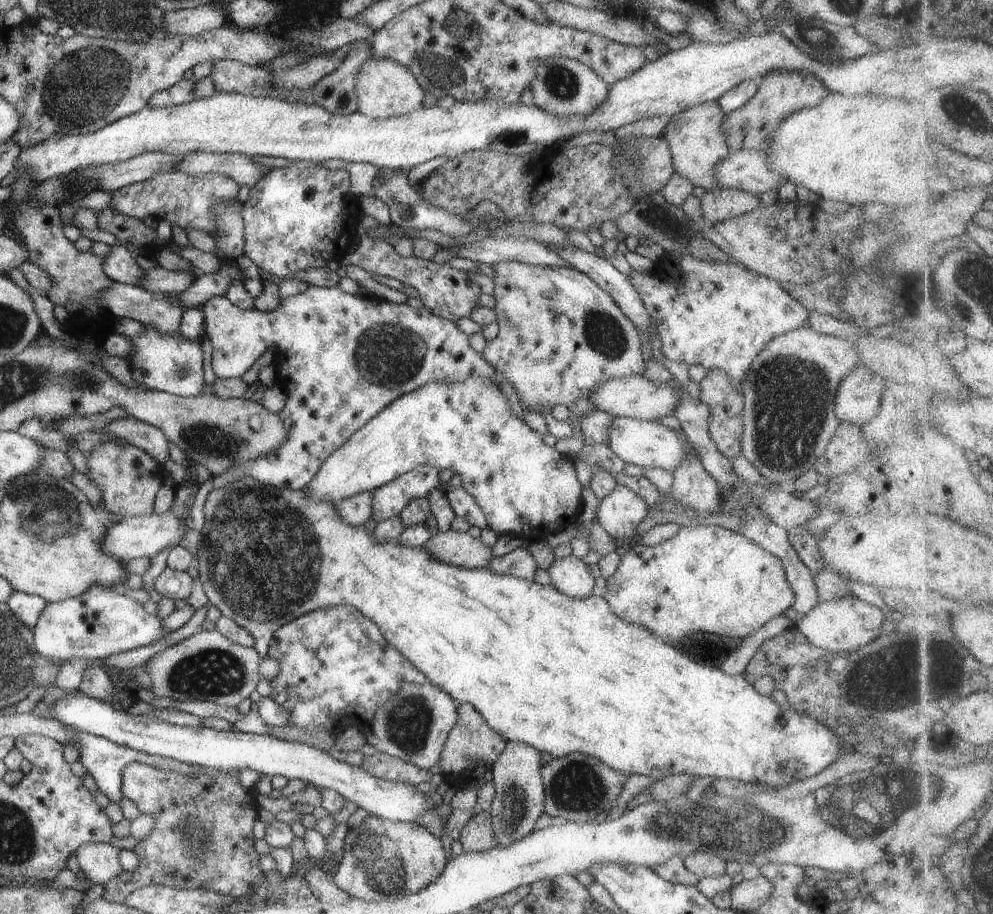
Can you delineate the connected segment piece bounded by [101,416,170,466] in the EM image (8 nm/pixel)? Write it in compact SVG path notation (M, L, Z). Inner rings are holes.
M133 417L112 421L101 432L110 432L117 438L124 439L129 445L136 446L139 450L152 456L152 459L162 466L170 459L169 441L164 432Z

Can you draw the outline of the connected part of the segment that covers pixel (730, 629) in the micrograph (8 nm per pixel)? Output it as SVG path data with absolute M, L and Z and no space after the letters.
M682 526L678 535L657 546L630 547L618 570L608 578L607 588L604 598L614 614L624 620L642 622L668 644L680 642L694 630L742 640L769 619L784 614L795 602L782 562L752 540L720 526Z

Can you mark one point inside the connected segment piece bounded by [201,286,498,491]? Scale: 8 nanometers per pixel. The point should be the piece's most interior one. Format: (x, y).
(345, 358)

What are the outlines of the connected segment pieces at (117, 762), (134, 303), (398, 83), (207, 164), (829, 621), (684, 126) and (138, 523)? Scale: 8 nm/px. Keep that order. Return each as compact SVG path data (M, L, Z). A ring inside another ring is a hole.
M66 727L67 731L73 736L75 742L73 745L79 750L81 757L81 764L85 767L94 780L98 789L110 800L116 803L120 803L124 798L122 793L122 776L124 768L132 762L139 761L159 767L160 769L173 769L174 772L180 772L180 774L200 774L202 767L199 765L190 765L189 763L183 763L176 759L156 757L154 755L148 755L133 749L130 749L125 745L118 745L110 740L87 733L80 733Z
M113 282L112 287L104 290L97 299L118 319L133 319L144 327L152 328L162 335L174 335L179 327L186 308L181 304L178 295L168 295L159 291L148 291L136 285L126 285Z
M372 56L357 75L356 91L358 112L371 119L400 117L418 111L423 107L425 94L425 89L404 66L391 59L376 61Z
M195 151L182 157L185 160L175 167L177 171L190 175L220 174L232 178L240 187L246 186L250 189L273 170L273 167L265 168L262 164L256 164L252 157L237 153L217 154Z
M844 595L842 599L819 602L796 624L797 630L804 634L810 645L826 651L850 653L859 650L882 634L886 624L880 608L862 601L853 595Z
M711 101L675 115L663 131L662 138L667 141L673 168L681 176L688 178L695 188L700 187L709 191L722 187L716 179L715 167L731 154L721 130L723 119L724 114L717 102Z
M169 509L163 514L122 518L117 524L107 528L103 551L119 560L130 562L138 558L154 558L168 546L176 547L185 538L188 527L182 519Z

